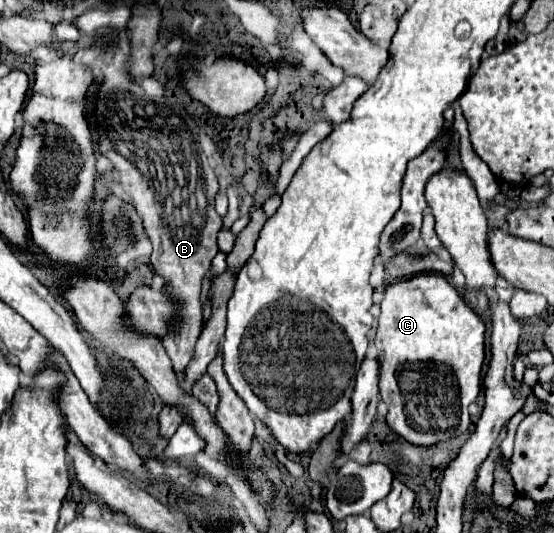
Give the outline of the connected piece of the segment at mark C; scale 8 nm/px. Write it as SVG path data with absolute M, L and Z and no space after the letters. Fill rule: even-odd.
M419 274L411 280L391 284L381 302L375 336L381 360L379 388L381 400L389 408L389 428L415 446L433 446L465 434L469 428L467 406L473 404L481 392L483 342L485 324L461 300L457 288L445 276ZM443 368L447 368L453 378L447 380Z

